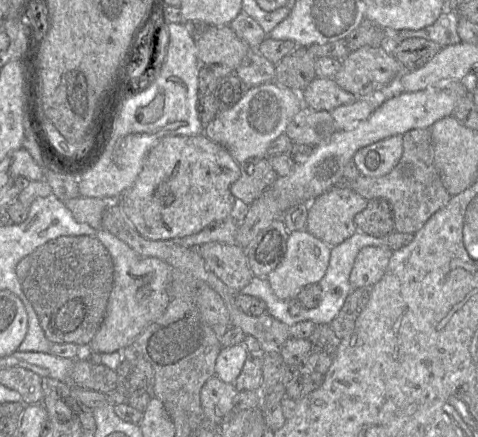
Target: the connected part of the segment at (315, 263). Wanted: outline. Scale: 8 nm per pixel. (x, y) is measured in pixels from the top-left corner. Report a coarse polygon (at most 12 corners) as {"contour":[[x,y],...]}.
{"contour":[[307,230],[290,232],[282,261],[266,277],[296,300],[324,277],[331,247]]}

